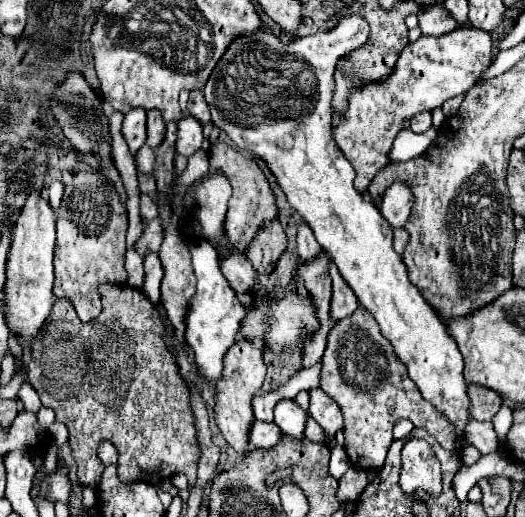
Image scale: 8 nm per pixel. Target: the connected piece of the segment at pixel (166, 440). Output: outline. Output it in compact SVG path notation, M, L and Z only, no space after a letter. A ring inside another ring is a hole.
M100 285L100 299L102 299L102 313L98 315L98 319L92 319L90 323L80 323L80 319L76 317L76 311L70 307L70 303L66 299L58 299L52 307L52 313L50 317L44 321L42 329L38 331L36 339L32 341L32 349L30 349L30 375L26 373L30 385L36 389L36 393L40 395L42 399L42 405L44 407L50 407L54 409L56 413L56 421L64 423L68 427L68 443L70 443L70 449L72 449L72 455L76 459L76 465L78 465L78 481L82 485L88 485L88 487L94 487L98 481L100 481L100 475L104 471L104 465L100 463L100 459L96 459L98 455L98 443L102 439L108 439L116 445L118 453L120 453L120 467L118 467L118 473L120 473L120 479L124 483L128 481L144 481L144 483L162 483L166 479L170 479L172 475L176 473L186 473L188 477L188 485L190 489L196 485L196 465L198 465L198 455L200 455L200 447L196 443L196 429L194 429L194 415L190 411L190 399L188 399L188 387L184 385L182 377L180 377L180 369L172 357L172 353L166 349L166 343L164 343L164 323L156 311L156 307L152 305L152 301L138 289L132 289L128 285Z

